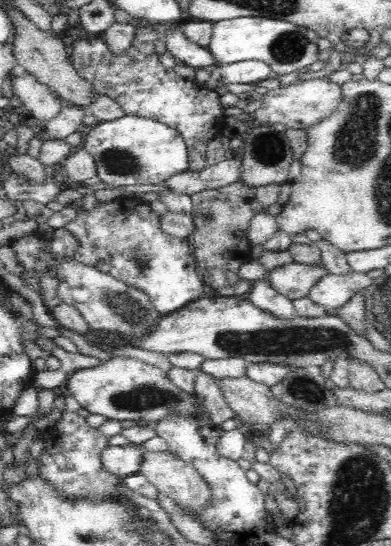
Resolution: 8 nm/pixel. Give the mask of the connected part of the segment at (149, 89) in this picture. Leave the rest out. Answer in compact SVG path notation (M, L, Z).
M153 27L136 28L136 38L130 46L130 50L122 56L114 56L108 45L99 37L84 39L78 38L72 44L71 64L76 69L76 73L87 77L97 92L106 94L112 98L124 111L127 116L140 116L149 120L160 122L178 132L188 148L188 171L200 172L207 166L206 153L207 145L212 138L222 132L226 132L225 109L220 103L222 94L217 94L215 90L205 87L196 81L182 78L173 69L167 70L159 61L159 56L153 49L153 40L162 37L162 34L155 31Z

